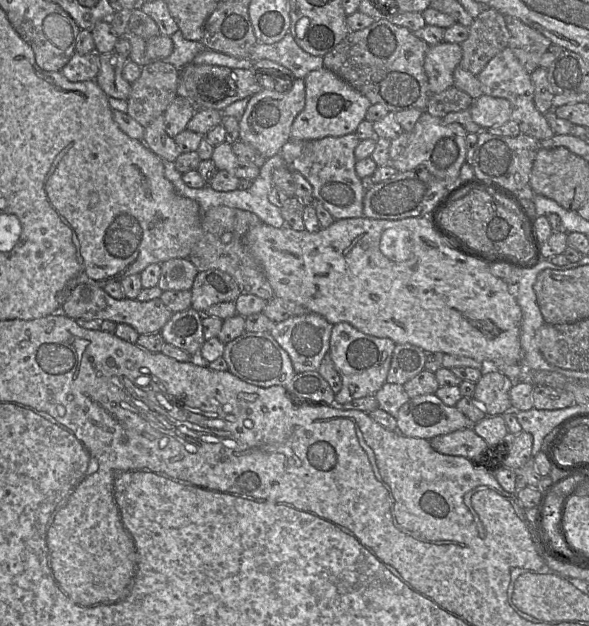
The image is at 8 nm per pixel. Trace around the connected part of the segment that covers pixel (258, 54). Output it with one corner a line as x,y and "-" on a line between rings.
290,33
274,44
257,43
250,60
276,62
289,69
296,79
304,79
310,72
324,68
323,57
305,52

